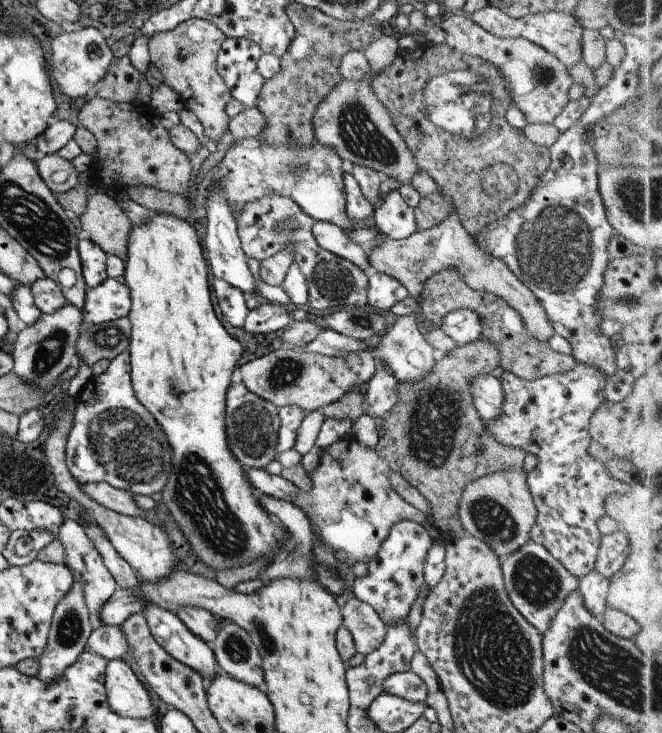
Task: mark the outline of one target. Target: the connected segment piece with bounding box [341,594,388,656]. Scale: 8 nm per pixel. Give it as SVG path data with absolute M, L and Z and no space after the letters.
M353 594L341 601L343 625L350 631L357 652L370 654L375 651L387 635L387 627L376 611Z

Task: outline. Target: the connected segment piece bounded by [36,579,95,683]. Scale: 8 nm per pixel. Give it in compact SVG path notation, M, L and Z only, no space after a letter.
M73 579L72 588L54 609L49 639L42 656L38 659L39 671L36 677L45 683L57 681L59 676L62 676L63 672L86 650L90 633L94 628L95 623L85 603L83 586L78 579Z

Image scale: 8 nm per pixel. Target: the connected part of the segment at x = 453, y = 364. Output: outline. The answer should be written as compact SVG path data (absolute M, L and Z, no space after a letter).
M482 338L455 348L436 362L430 374L424 378L416 383L398 385L399 402L380 424L376 452L389 464L392 471L401 474L428 501L431 512L429 518L438 530L438 535L446 543L466 535L459 522L459 502L469 482L508 469L524 470L527 454L522 449L505 447L486 432L473 403L471 380L479 374L496 374L499 371L500 359L497 346Z

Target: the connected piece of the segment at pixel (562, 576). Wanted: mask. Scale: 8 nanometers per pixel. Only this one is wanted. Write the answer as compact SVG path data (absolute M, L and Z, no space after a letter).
M532 540L507 557L508 559L501 564L506 592L516 610L519 610L520 614L538 629L538 632L544 634L567 596L577 590L579 577L568 572L545 546Z

